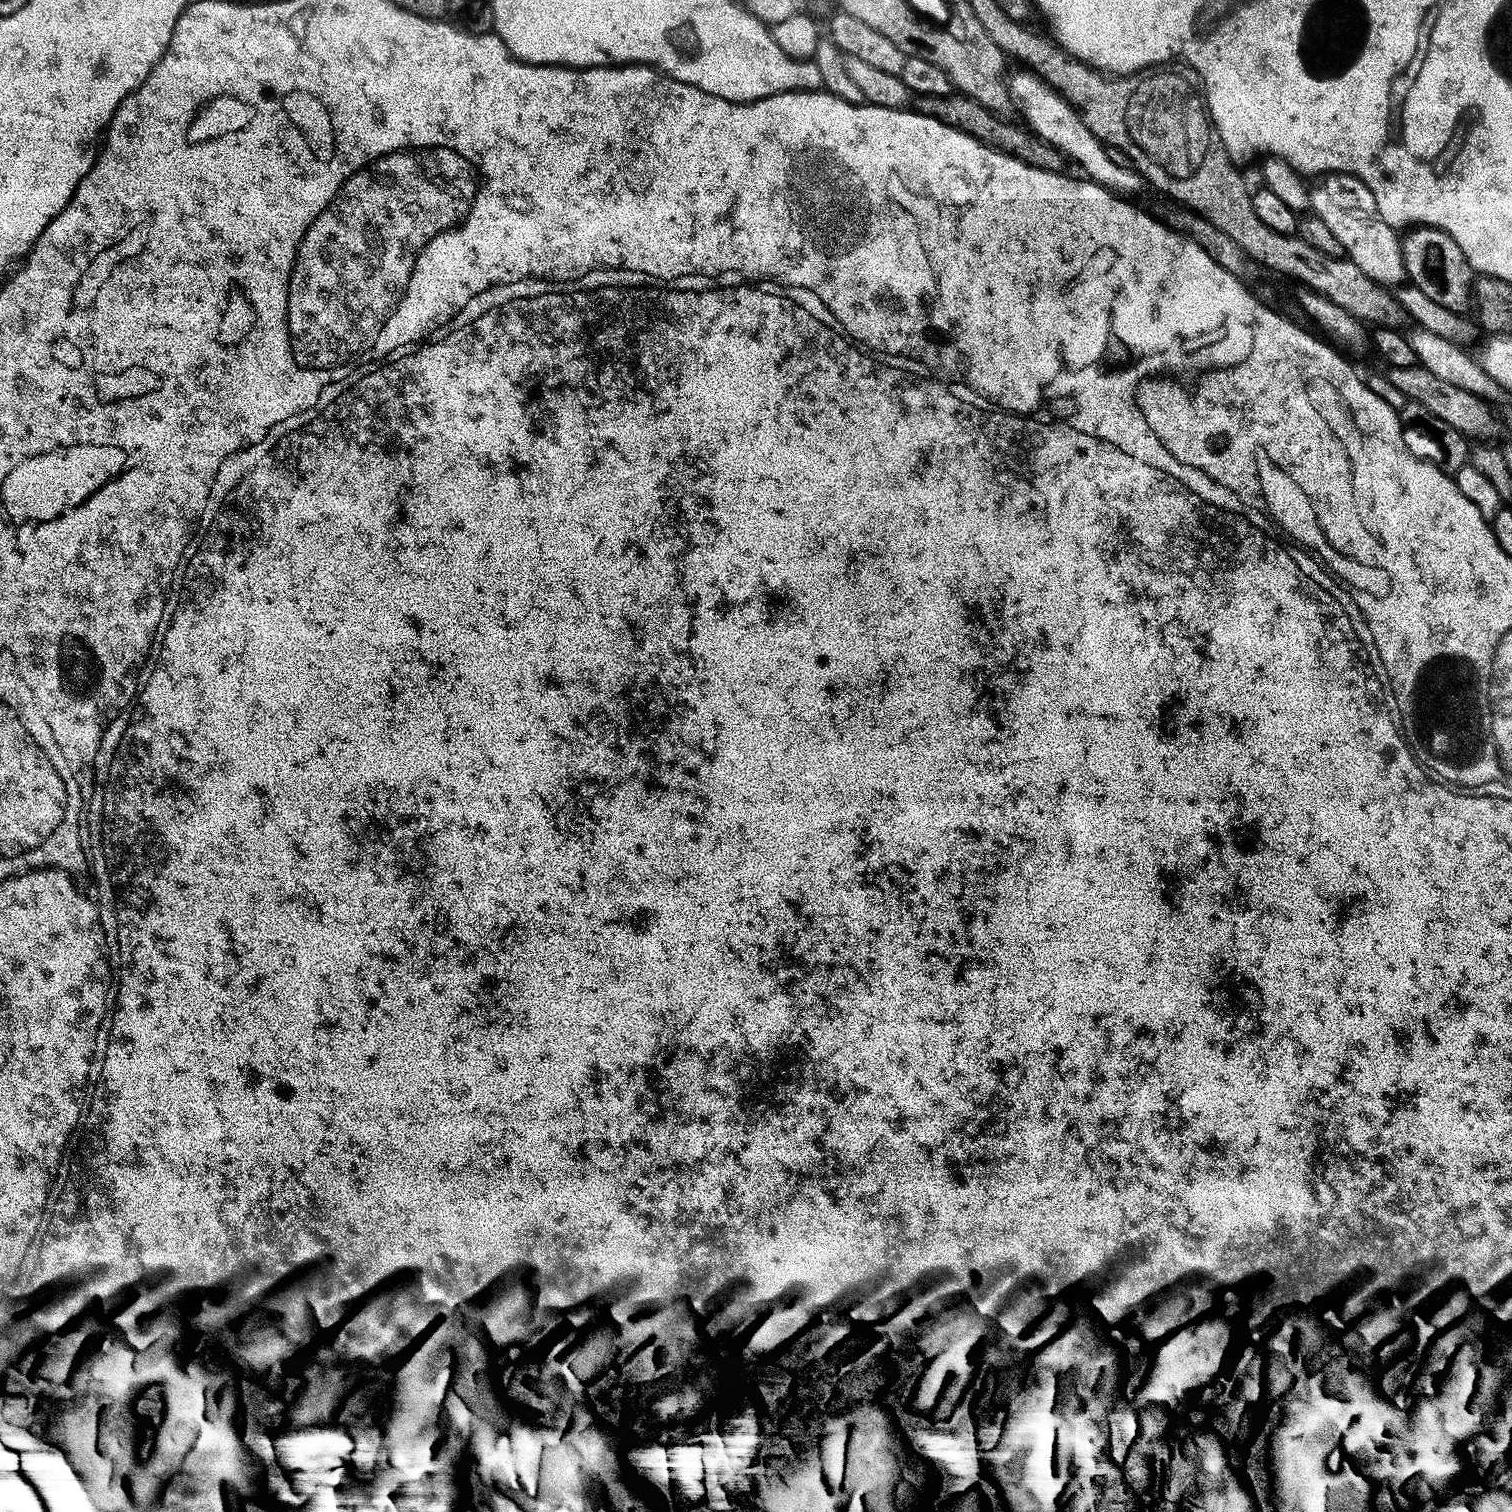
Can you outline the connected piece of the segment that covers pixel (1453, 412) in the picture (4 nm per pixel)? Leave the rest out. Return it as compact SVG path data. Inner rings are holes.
M1419 363L1401 368L1389 367L1386 375L1390 386L1401 392L1405 401L1416 400L1426 406L1430 414L1442 418L1442 422L1450 422L1450 426L1454 426L1454 430L1461 432L1464 437L1476 442L1488 442L1496 438L1492 436L1499 434L1501 421L1496 421L1495 414L1488 409L1491 407L1484 400L1458 386L1450 386L1450 382L1442 382L1438 374L1430 374L1430 370L1421 368Z

